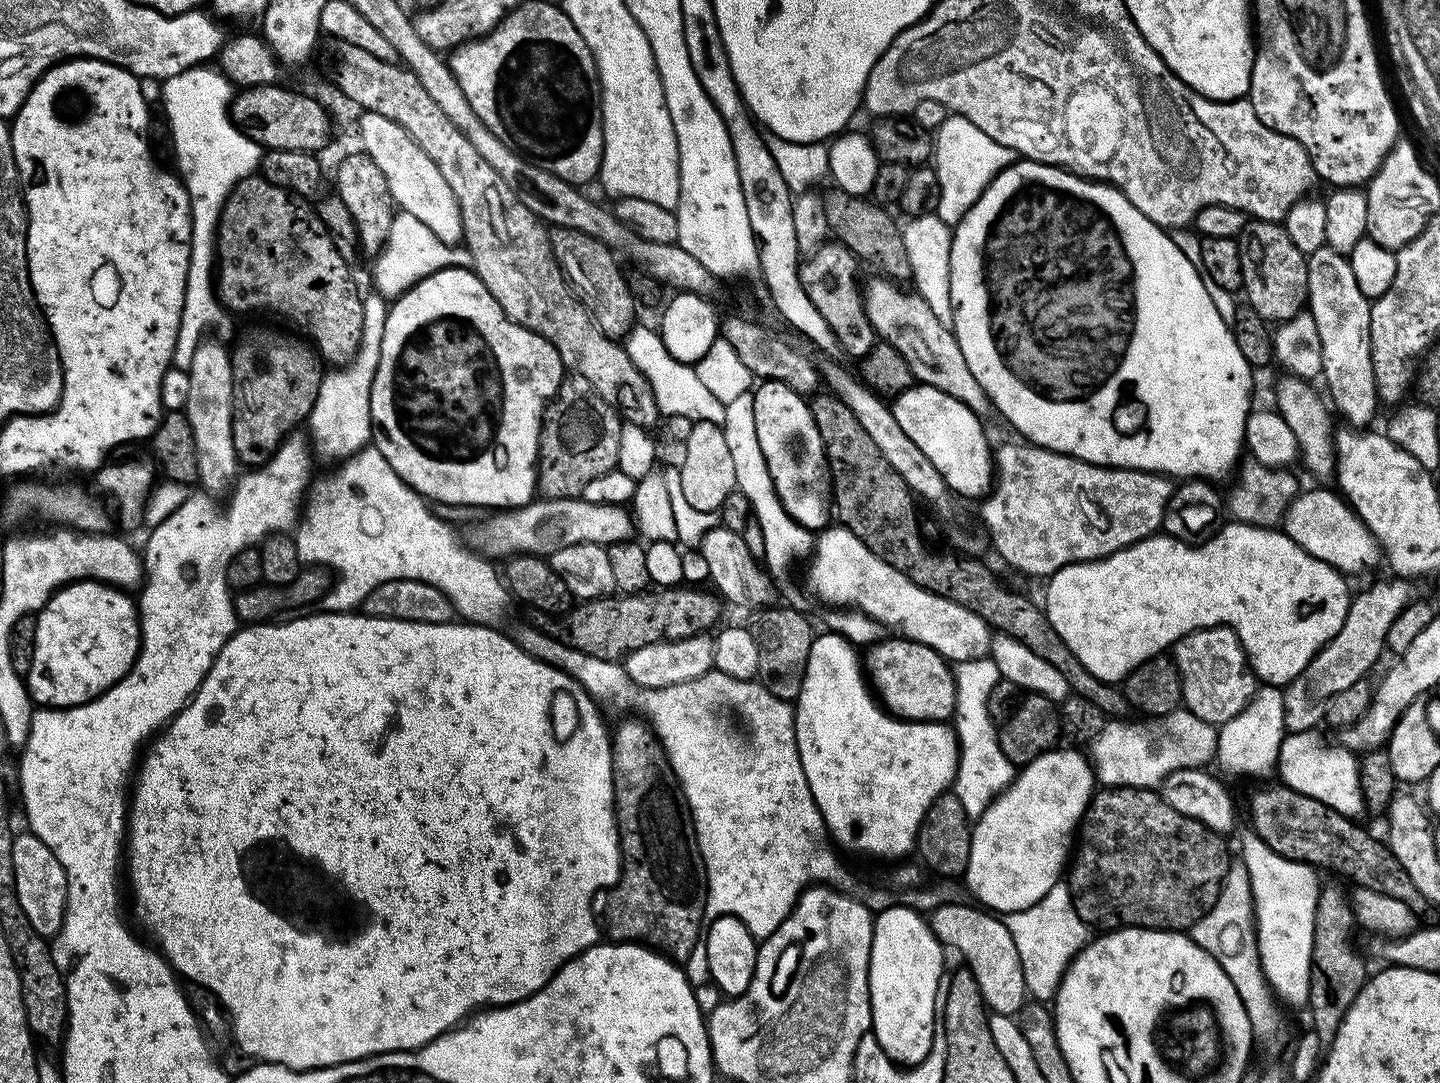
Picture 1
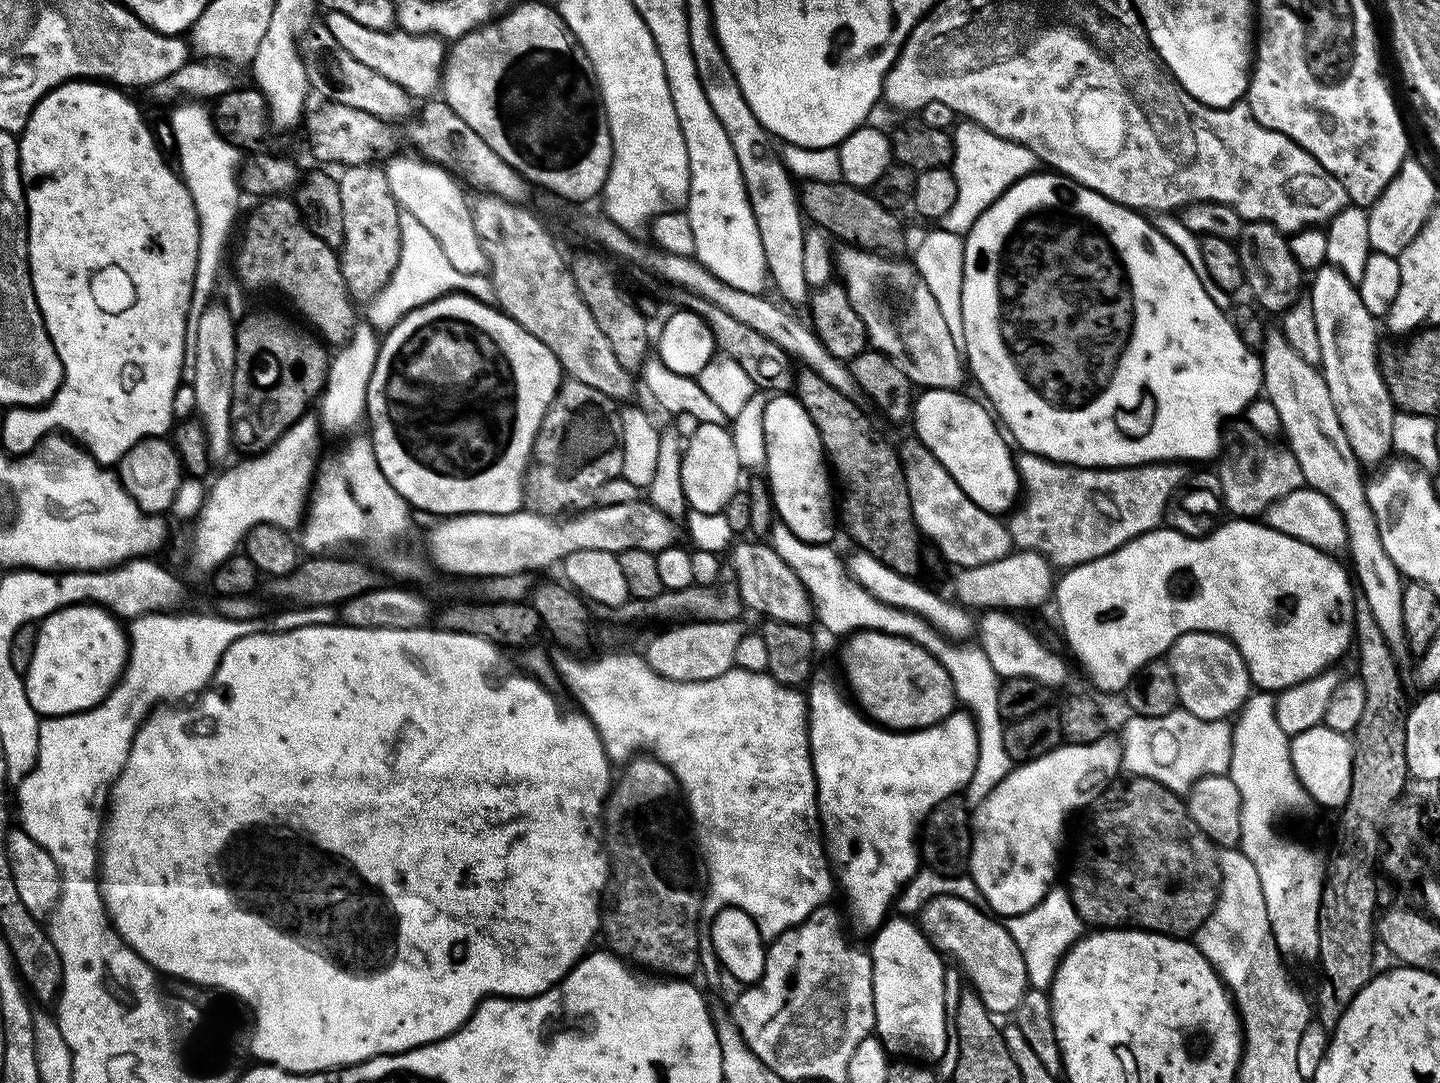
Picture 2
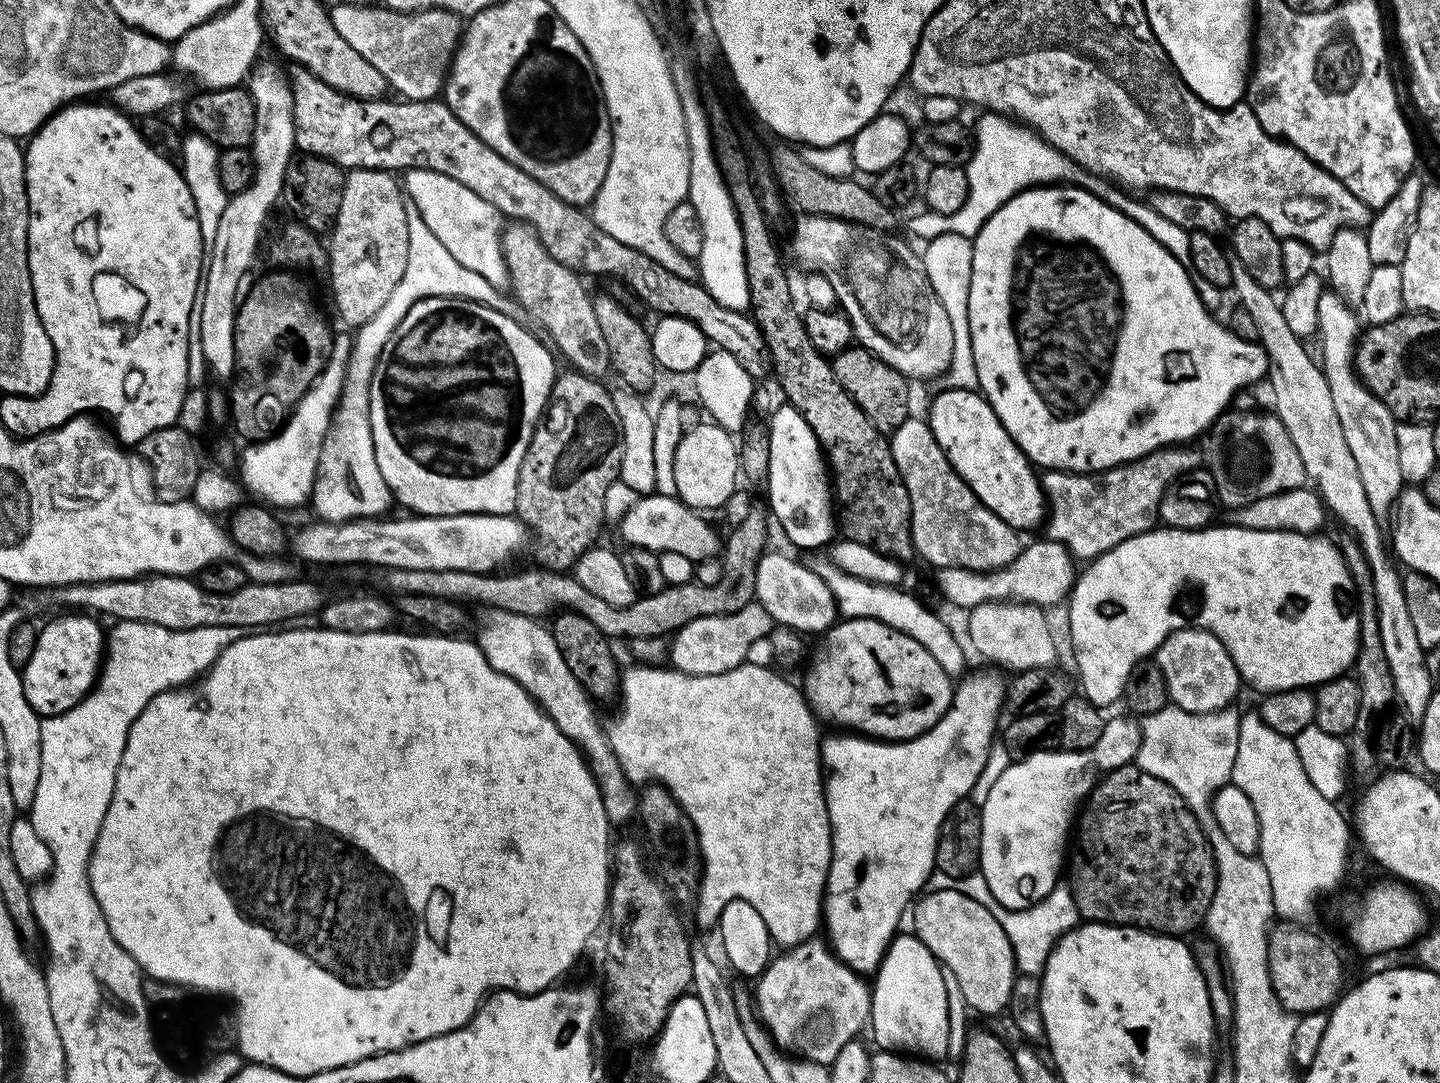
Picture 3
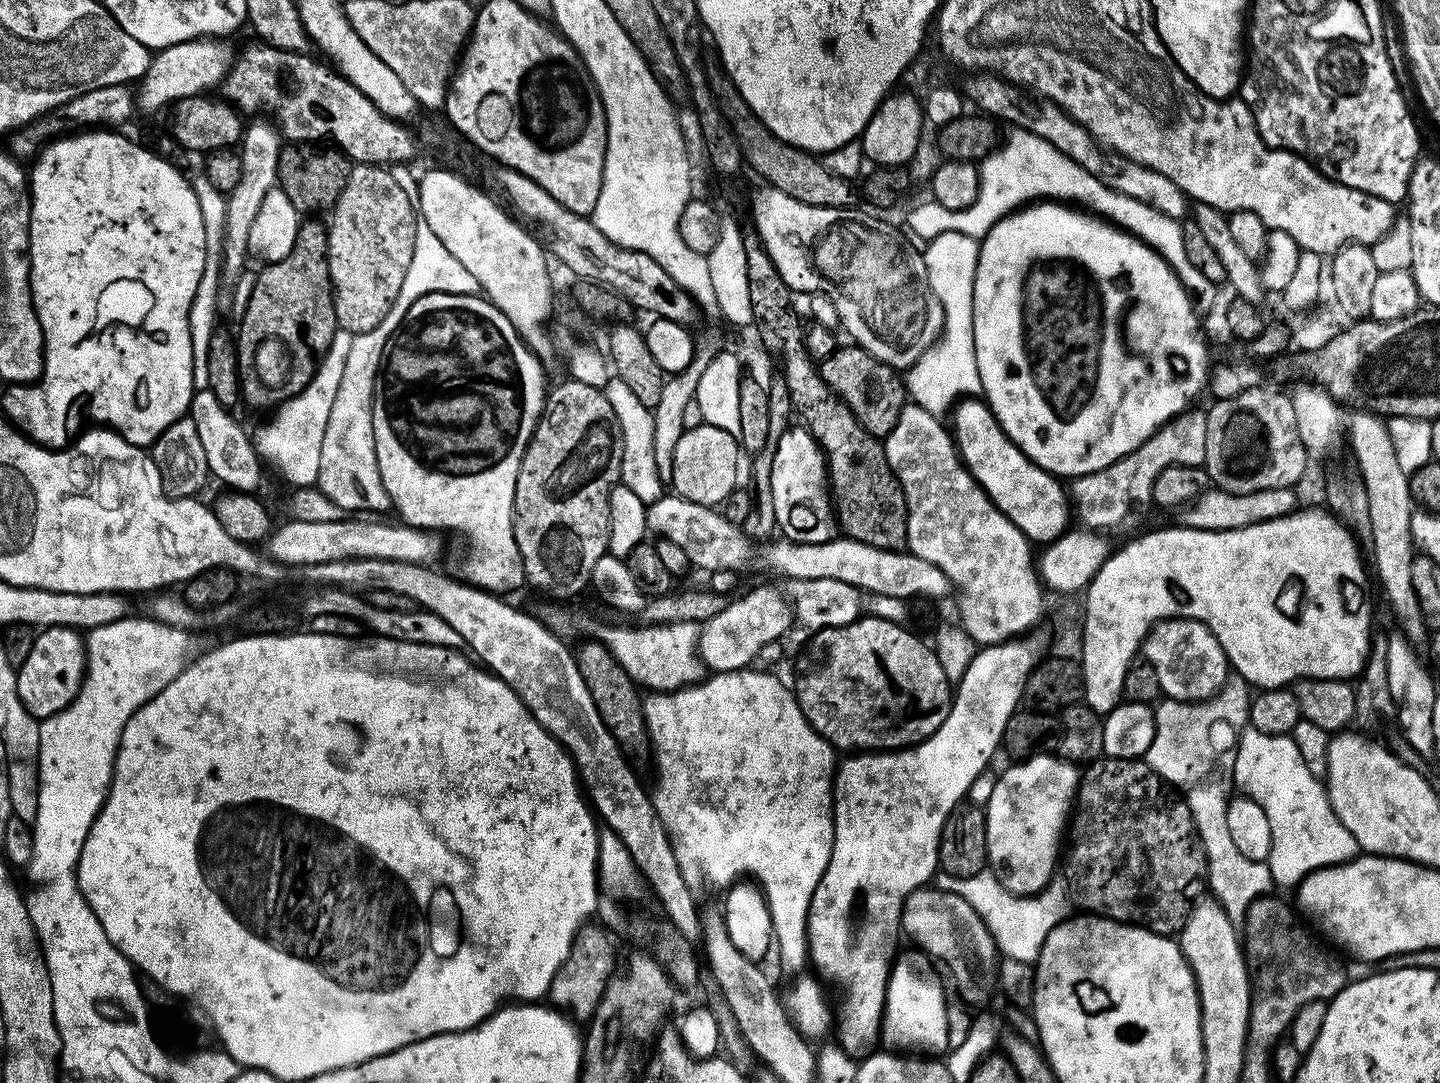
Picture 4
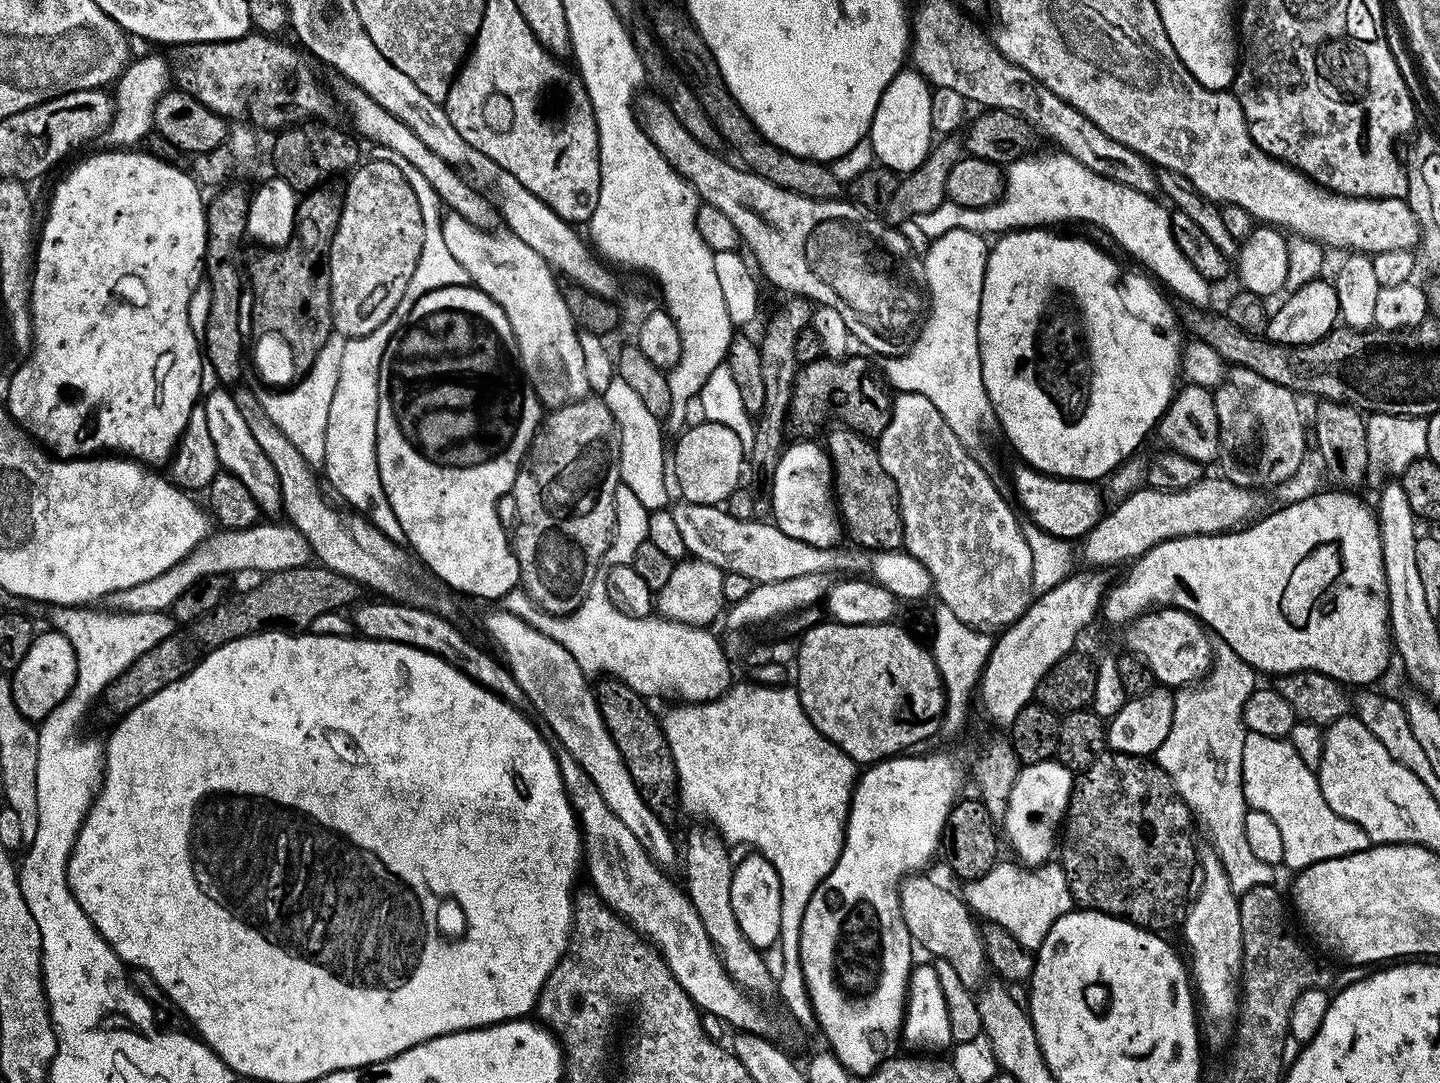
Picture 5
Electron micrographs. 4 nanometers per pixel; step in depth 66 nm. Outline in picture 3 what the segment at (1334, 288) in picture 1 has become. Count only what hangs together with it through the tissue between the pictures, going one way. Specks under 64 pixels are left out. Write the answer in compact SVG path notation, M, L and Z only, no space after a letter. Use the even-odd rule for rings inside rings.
M1323 292L1318 298L1318 341L1321 344L1321 354L1328 356L1328 364L1323 365L1324 377L1330 386L1330 398L1334 398L1334 410L1338 410L1338 423L1346 437L1346 446L1350 446L1350 454L1354 454L1354 463L1358 465L1362 490L1366 490L1370 510L1374 510L1377 518L1384 518L1387 512L1389 515L1393 511L1406 484L1402 478L1402 462L1398 462L1398 421L1356 375L1354 349L1362 332L1362 324L1358 316L1356 321L1352 312L1355 311L1337 292Z

